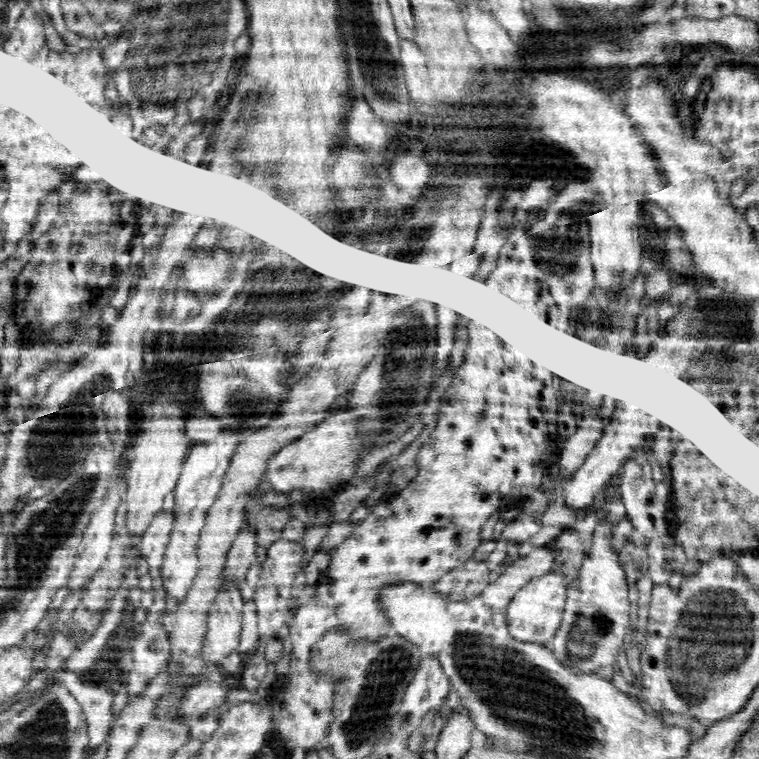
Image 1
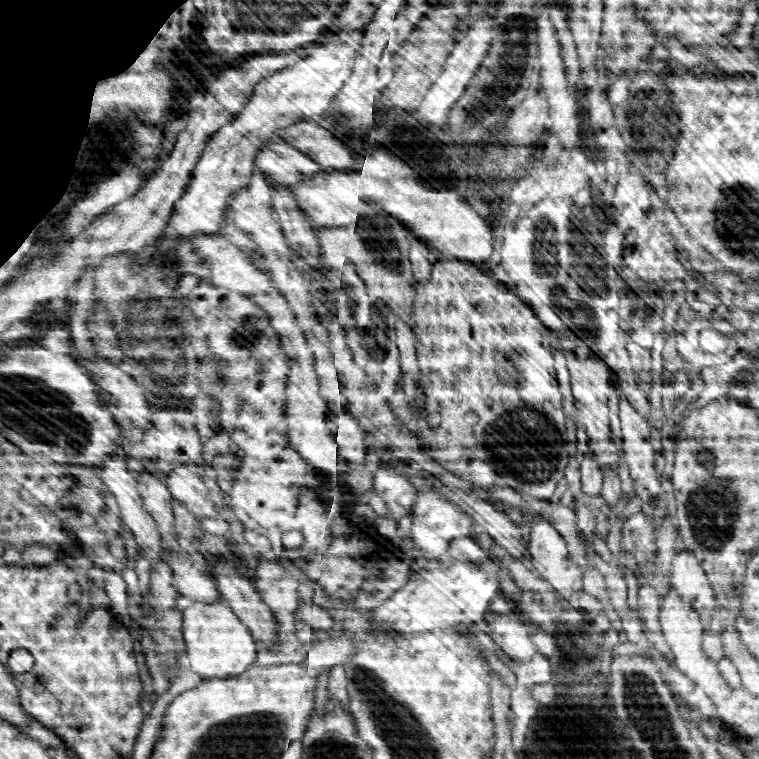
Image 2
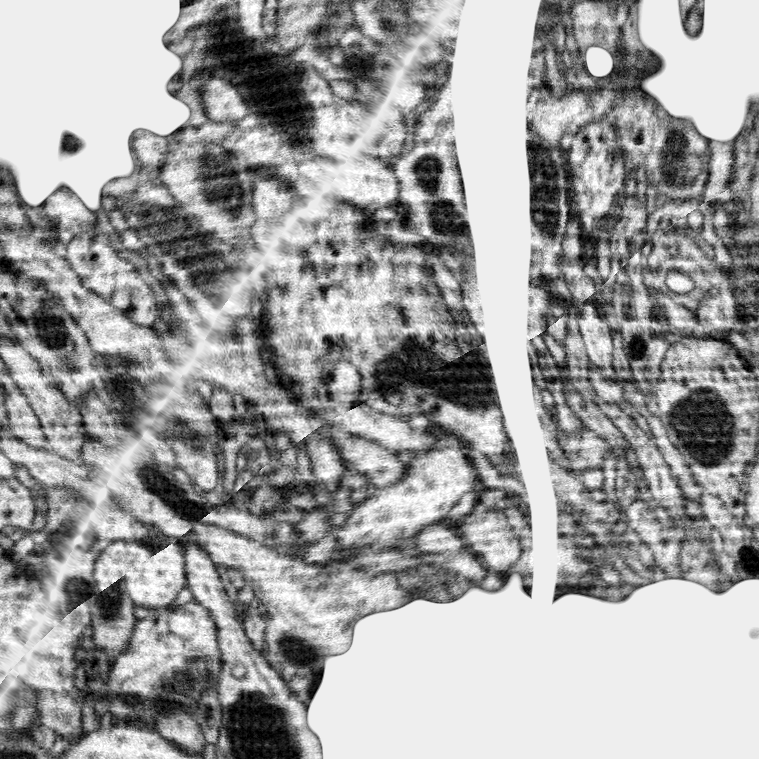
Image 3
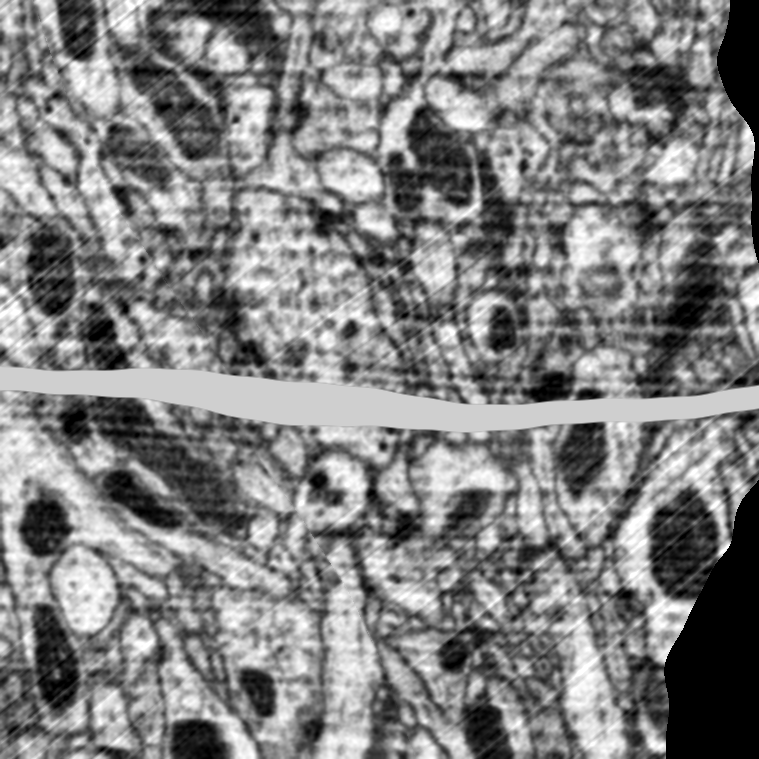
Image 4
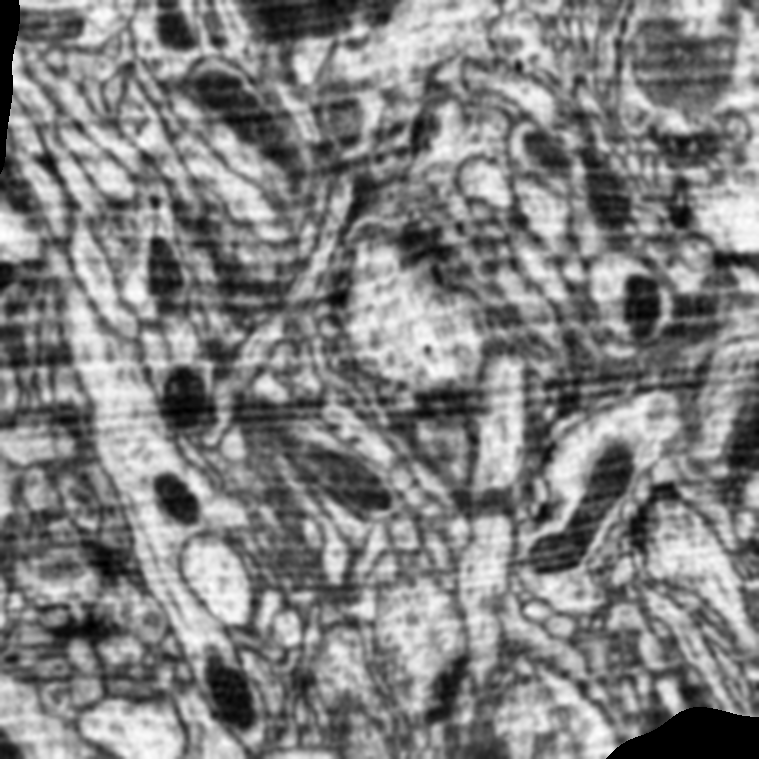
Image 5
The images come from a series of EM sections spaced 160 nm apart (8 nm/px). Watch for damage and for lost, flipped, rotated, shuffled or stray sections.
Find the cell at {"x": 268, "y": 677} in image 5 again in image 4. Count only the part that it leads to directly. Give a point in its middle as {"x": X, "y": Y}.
{"x": 111, "y": 728}

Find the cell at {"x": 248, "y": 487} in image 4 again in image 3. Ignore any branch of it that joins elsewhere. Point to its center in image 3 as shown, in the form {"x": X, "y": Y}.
{"x": 361, "y": 455}

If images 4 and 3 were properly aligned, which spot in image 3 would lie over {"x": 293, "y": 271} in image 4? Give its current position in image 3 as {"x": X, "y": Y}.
{"x": 318, "y": 291}

